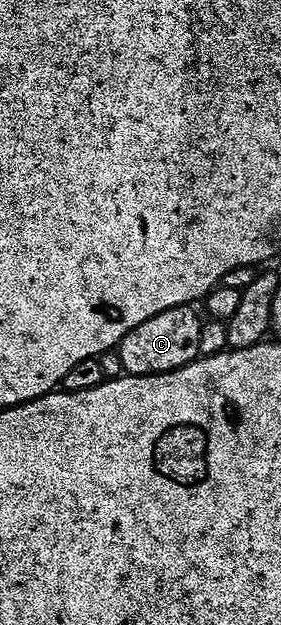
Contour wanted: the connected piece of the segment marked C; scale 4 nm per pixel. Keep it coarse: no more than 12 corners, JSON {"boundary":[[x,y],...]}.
{"boundary":[[193,305],[152,316],[116,353],[130,376],[169,374],[199,357]]}

